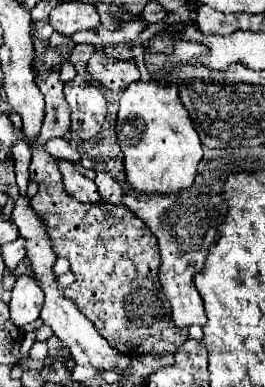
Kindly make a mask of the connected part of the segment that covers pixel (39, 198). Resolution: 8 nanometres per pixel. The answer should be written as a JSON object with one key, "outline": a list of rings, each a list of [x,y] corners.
{"outline":[[[44,73],[44,77],[36,77],[36,83],[46,97],[46,115],[42,123],[42,131],[38,135],[38,143],[32,147],[32,163],[30,163],[30,179],[38,185],[38,193],[30,199],[32,209],[40,213],[40,221],[44,223],[46,233],[50,235],[52,249],[56,255],[66,257],[70,261],[70,271],[76,275],[76,281],[64,289],[64,297],[72,299],[76,307],[94,323],[100,325],[102,335],[113,347],[128,357],[140,357],[140,355],[164,355],[164,353],[176,353],[176,349],[188,339],[186,329],[178,329],[172,325],[168,299],[164,297],[164,291],[158,283],[158,269],[160,269],[160,249],[158,241],[152,235],[152,231],[126,207],[112,205],[112,203],[80,203],[72,195],[66,193],[62,183],[62,173],[58,171],[58,163],[50,153],[46,153],[42,147],[52,137],[64,137],[70,129],[70,109],[64,99],[60,81],[60,73]]]}

